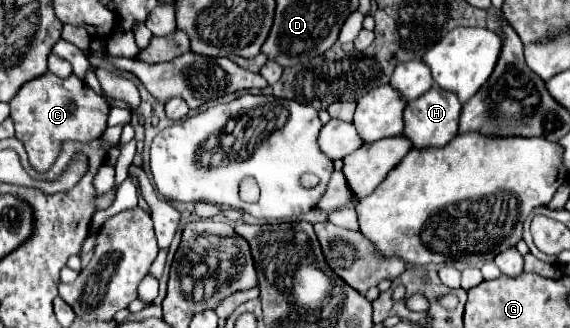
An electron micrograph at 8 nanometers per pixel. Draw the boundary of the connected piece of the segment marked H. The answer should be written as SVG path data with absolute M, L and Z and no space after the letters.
M433 86L429 92L411 100L405 108L405 130L403 134L413 142L413 148L429 148L429 146L443 146L457 136L459 128L459 114L461 102L453 92L445 92L439 86Z

